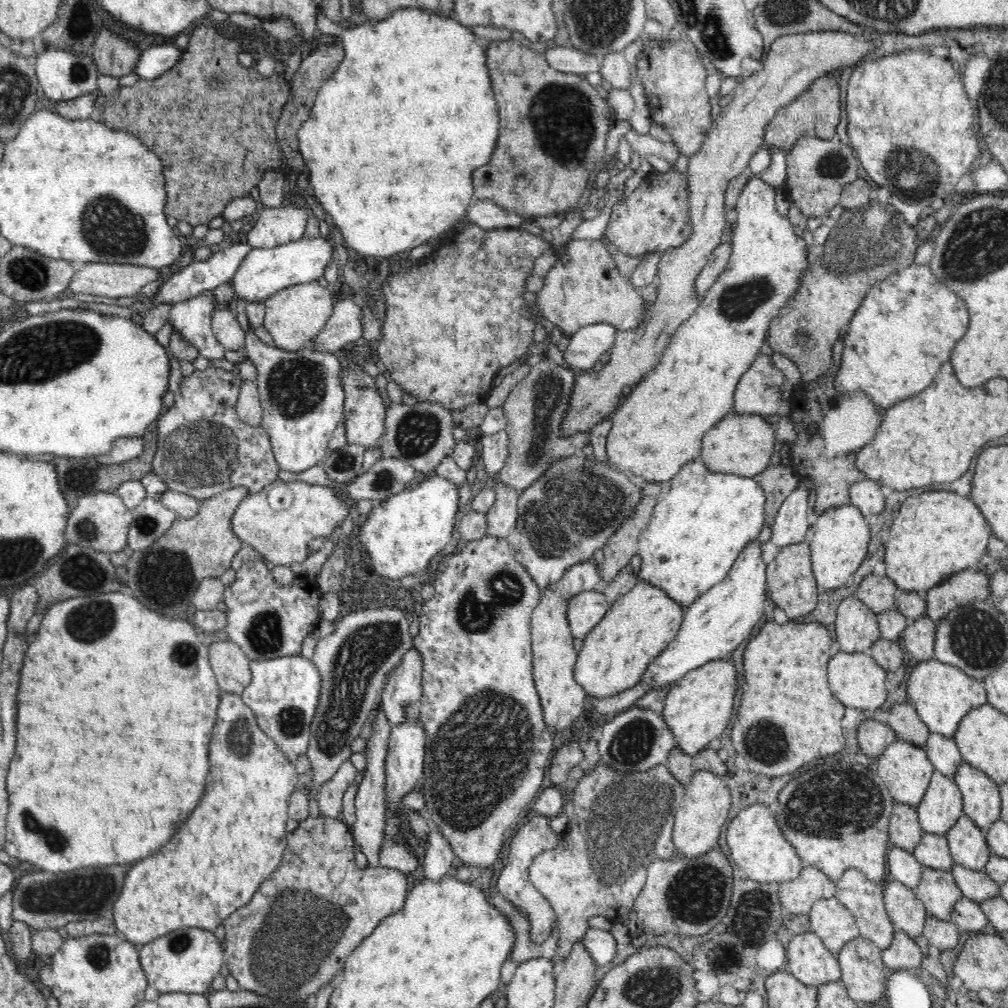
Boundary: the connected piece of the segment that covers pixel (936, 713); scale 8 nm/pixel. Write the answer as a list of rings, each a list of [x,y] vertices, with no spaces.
[[[934,658],[927,661],[913,661],[909,667],[906,692],[910,703],[914,705],[920,720],[926,724],[931,733],[953,737],[958,723],[970,709],[987,703],[983,681],[964,674],[955,666],[950,666]]]

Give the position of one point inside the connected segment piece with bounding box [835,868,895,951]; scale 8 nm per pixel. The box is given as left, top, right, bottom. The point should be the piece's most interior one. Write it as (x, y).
(862, 897)

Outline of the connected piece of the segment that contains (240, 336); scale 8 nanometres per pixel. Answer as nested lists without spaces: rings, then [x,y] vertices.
[[[223,306],[213,312],[211,329],[225,350],[241,350],[245,346],[245,333],[236,319],[233,308]]]

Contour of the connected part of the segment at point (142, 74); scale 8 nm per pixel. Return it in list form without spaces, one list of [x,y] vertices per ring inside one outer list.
[[[152,46],[146,48],[138,62],[131,68],[131,73],[139,76],[141,80],[151,81],[162,76],[166,70],[171,69],[182,58],[182,49],[176,46],[168,48],[168,54],[160,54],[160,48],[164,46]]]

